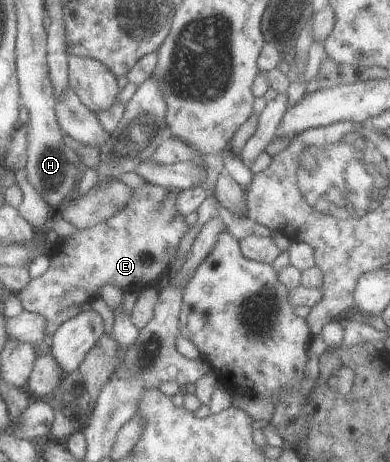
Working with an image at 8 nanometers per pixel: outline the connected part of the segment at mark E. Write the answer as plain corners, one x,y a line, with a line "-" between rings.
155,184
139,185
133,188
129,201
123,209
119,209
109,219
82,230
74,229
68,236
58,240
48,254
49,264
46,271
31,278
16,294
21,301
21,307
30,313
39,313
45,319
45,335
48,338
64,321
77,315
88,306
89,299
97,297
102,282
107,282
122,292
126,288
140,291
142,285
150,286
157,275
173,263
179,239
183,237
189,226
184,216
178,213
174,203
182,188
156,186

